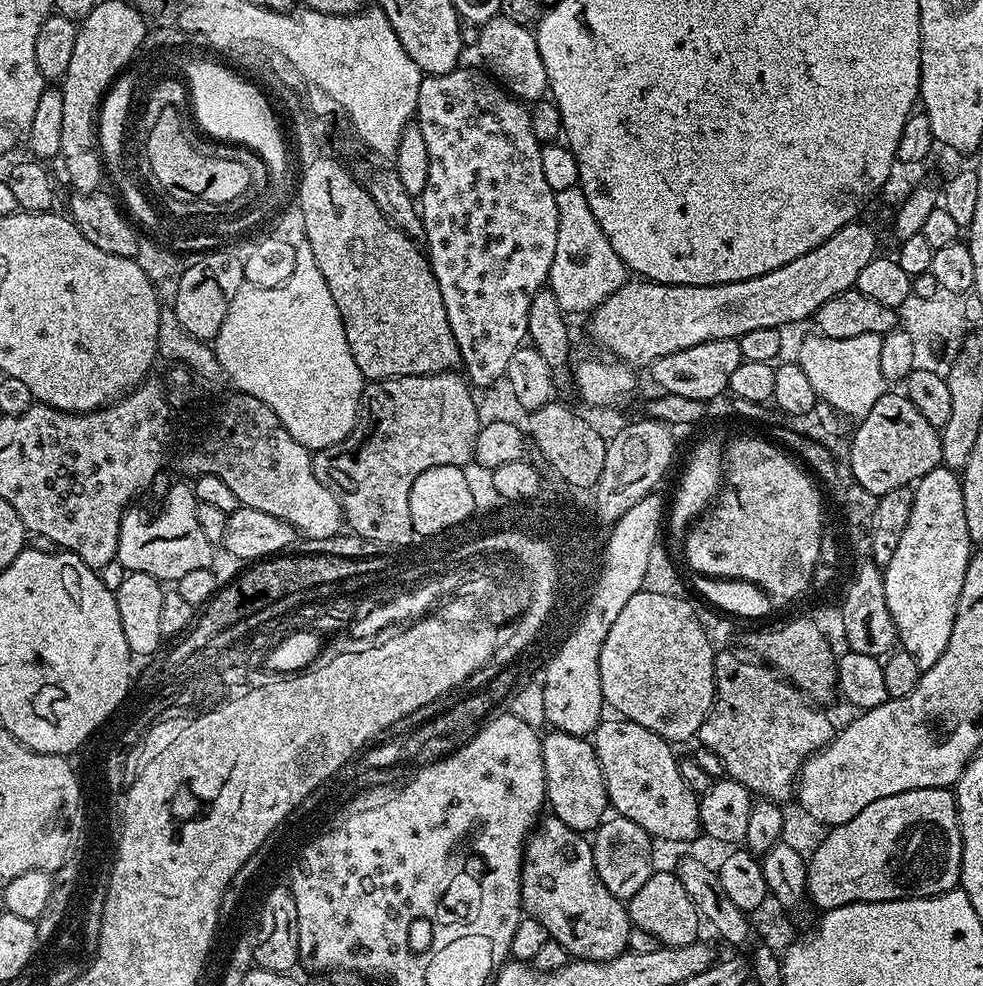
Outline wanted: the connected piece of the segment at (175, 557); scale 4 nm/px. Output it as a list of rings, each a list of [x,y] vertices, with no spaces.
[[[188,483],[176,484],[165,494],[164,505],[153,520],[146,509],[129,507],[118,530],[116,559],[128,572],[150,574],[161,582],[178,581],[190,574],[190,570],[212,568],[214,546],[206,542],[206,534],[202,534],[202,526],[198,526],[197,503],[196,489]]]

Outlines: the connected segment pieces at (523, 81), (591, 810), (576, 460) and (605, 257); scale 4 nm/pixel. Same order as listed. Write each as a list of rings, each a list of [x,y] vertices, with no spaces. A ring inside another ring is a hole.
[[[503,14],[481,25],[478,32],[478,50],[490,68],[489,73],[517,99],[541,101],[548,92],[548,79],[535,33],[527,25],[512,22]]]
[[[555,730],[549,733],[549,736],[545,735],[540,741],[547,807],[551,815],[566,822],[566,826],[570,826],[575,832],[595,833],[604,823],[610,805],[606,794],[606,782],[602,778],[602,766],[598,766],[592,741]]]
[[[553,402],[541,408],[531,409],[527,413],[528,424],[526,432],[536,443],[538,451],[544,455],[544,460],[568,484],[576,488],[591,489],[602,474],[602,466],[606,462],[606,436],[603,436],[588,420],[583,420],[572,408]]]
[[[579,186],[558,192],[556,201],[558,246],[554,246],[554,262],[550,266],[547,287],[552,290],[564,314],[588,314],[622,287],[630,273],[622,258],[614,254],[610,238],[602,234],[602,226],[598,226],[598,218],[594,218],[594,210],[590,210],[590,202],[586,202],[586,194]]]

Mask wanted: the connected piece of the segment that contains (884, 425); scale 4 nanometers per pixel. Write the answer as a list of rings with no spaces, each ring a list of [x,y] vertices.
[[[896,390],[885,391],[884,396],[878,398],[874,406],[870,406],[868,413],[857,424],[860,425],[857,426],[856,433],[852,436],[852,449],[848,452],[847,463],[852,469],[852,477],[870,495],[879,498],[890,490],[915,485],[917,480],[930,474],[930,470],[941,467],[943,458],[940,445],[941,433],[934,426],[930,426],[930,422],[926,422],[926,418],[922,418],[918,410],[914,410],[914,402],[910,402],[907,395],[900,393],[899,396]]]

